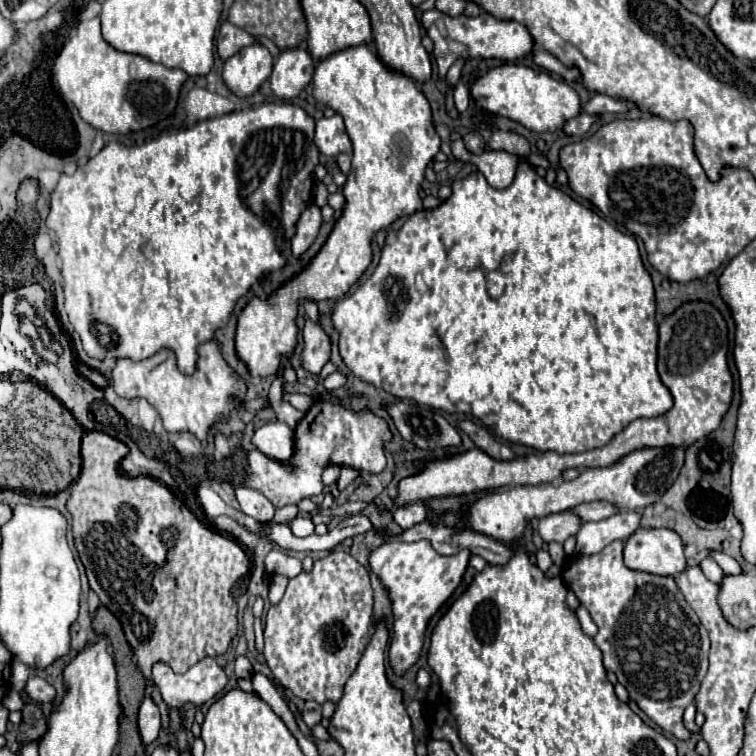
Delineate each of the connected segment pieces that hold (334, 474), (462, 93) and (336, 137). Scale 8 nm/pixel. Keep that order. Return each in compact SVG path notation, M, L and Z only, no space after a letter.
M327 464L327 466L323 468L321 478L323 478L323 484L325 484L325 486L331 486L331 484L337 482L337 478L339 478L339 466L335 466L335 464Z
M458 82L453 93L454 103L459 113L466 111L470 104L468 87L463 82Z
M339 114L331 118L321 118L317 122L315 144L325 156L337 156L341 152L351 152L351 138L345 132L345 124Z

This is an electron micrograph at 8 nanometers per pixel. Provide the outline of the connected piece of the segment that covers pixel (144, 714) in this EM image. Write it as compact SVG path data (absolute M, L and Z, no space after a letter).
M147 696L141 702L139 708L139 732L145 744L151 744L157 736L159 736L159 728L161 728L161 716L159 716L159 708L157 704Z

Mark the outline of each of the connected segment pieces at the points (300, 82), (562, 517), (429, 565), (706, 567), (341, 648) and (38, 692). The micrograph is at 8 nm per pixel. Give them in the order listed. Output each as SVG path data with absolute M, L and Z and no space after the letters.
M287 48L283 50L271 72L271 90L281 98L289 100L301 94L301 90L311 82L315 70L315 62L311 54L303 48Z
M573 512L551 514L539 520L539 534L545 542L565 542L569 536L575 536L581 528L581 518Z
M427 540L405 544L389 542L371 552L371 570L379 574L381 582L389 588L393 604L393 638L389 646L389 662L397 674L403 674L419 660L423 638L429 618L441 608L441 604L455 592L469 562L469 550L461 550L457 556L439 556Z
M705 558L705 560L699 564L699 568L703 570L703 574L705 574L711 582L715 582L715 584L721 582L721 578L723 578L723 570L717 566L717 562L715 562L713 558Z
M333 550L329 556L315 562L311 574L301 572L289 580L285 596L281 602L273 604L265 620L265 660L273 676L291 690L301 700L339 702L343 696L343 686L355 672L363 650L371 638L373 620L373 590L369 584L369 572L351 554L343 550Z
M31 676L25 684L25 692L35 702L51 702L55 698L55 688L39 676Z

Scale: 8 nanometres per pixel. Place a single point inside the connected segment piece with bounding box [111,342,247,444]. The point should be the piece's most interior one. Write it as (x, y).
(192, 402)

